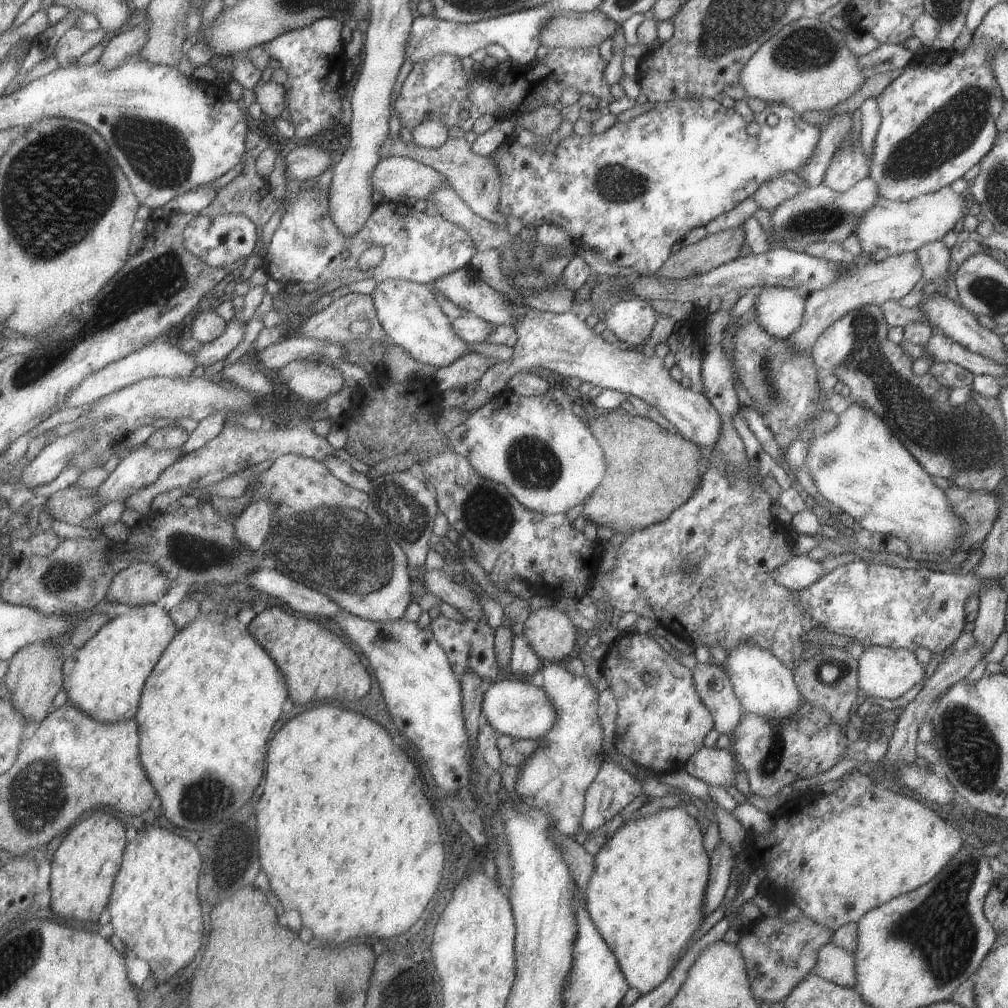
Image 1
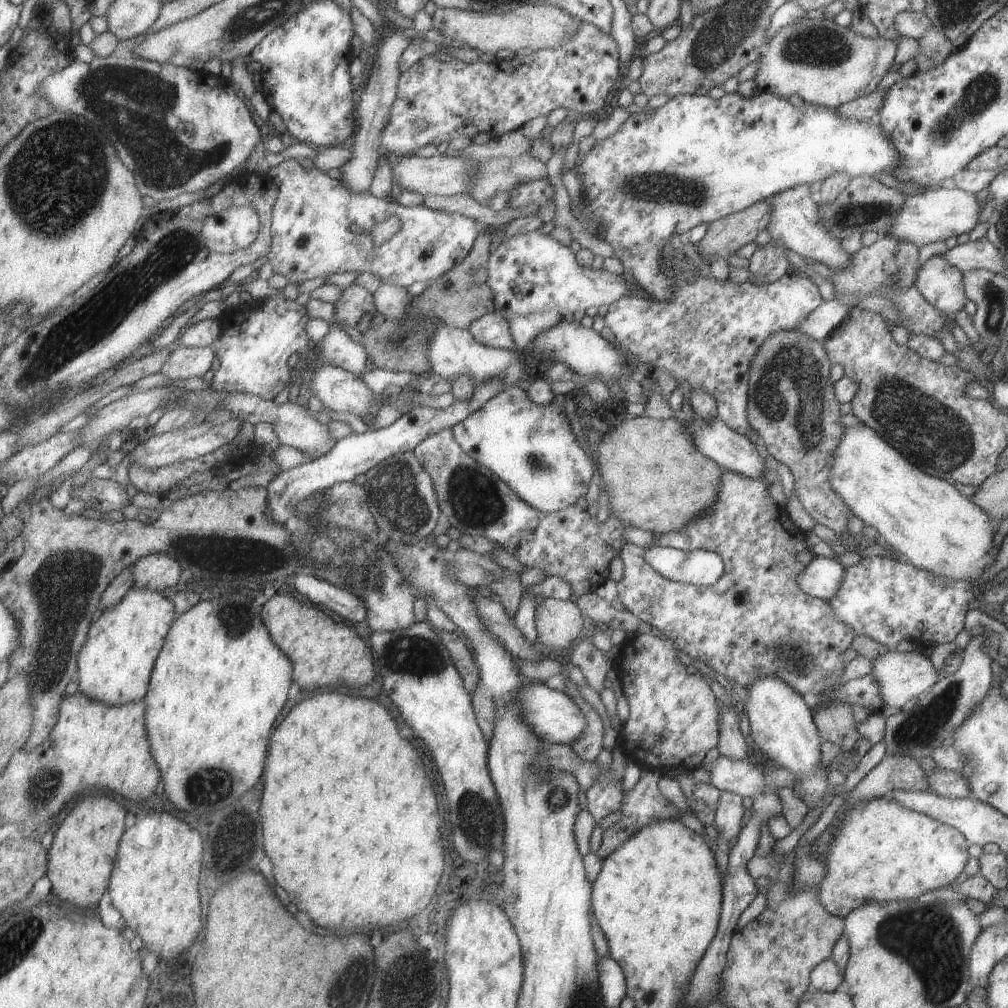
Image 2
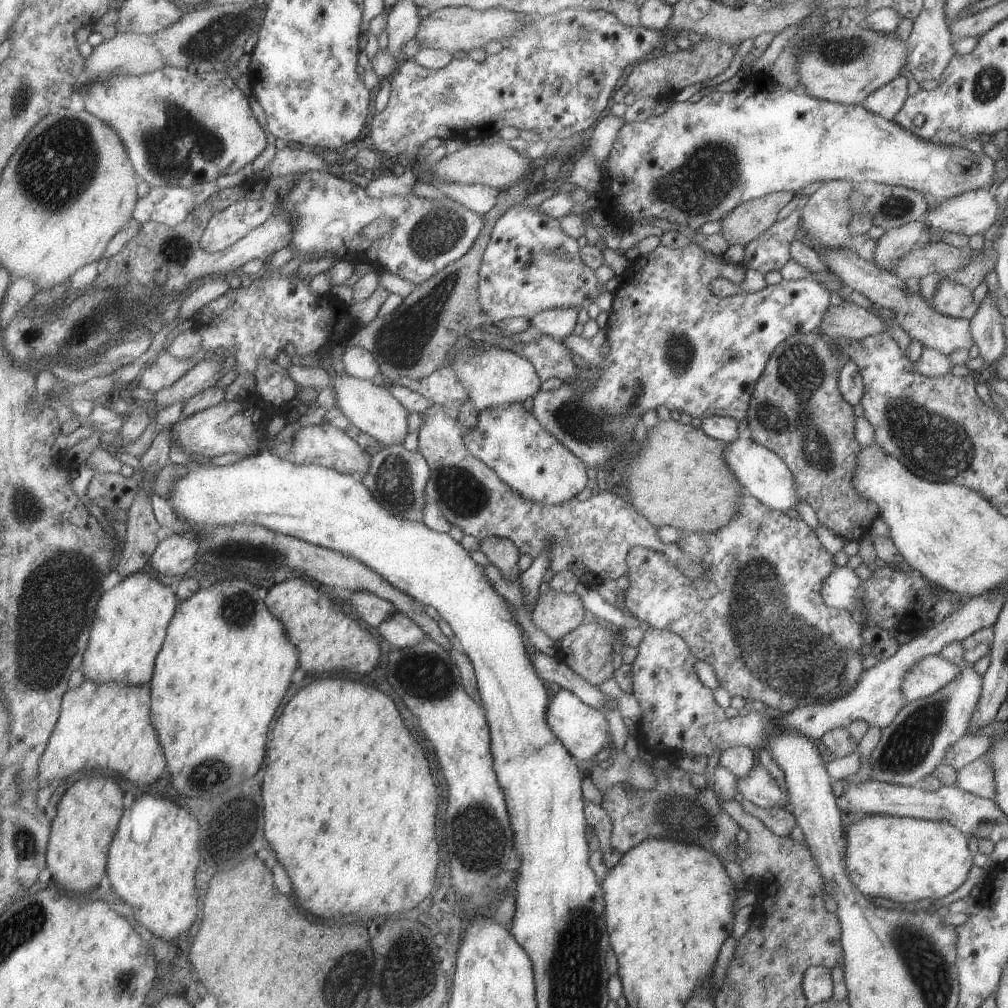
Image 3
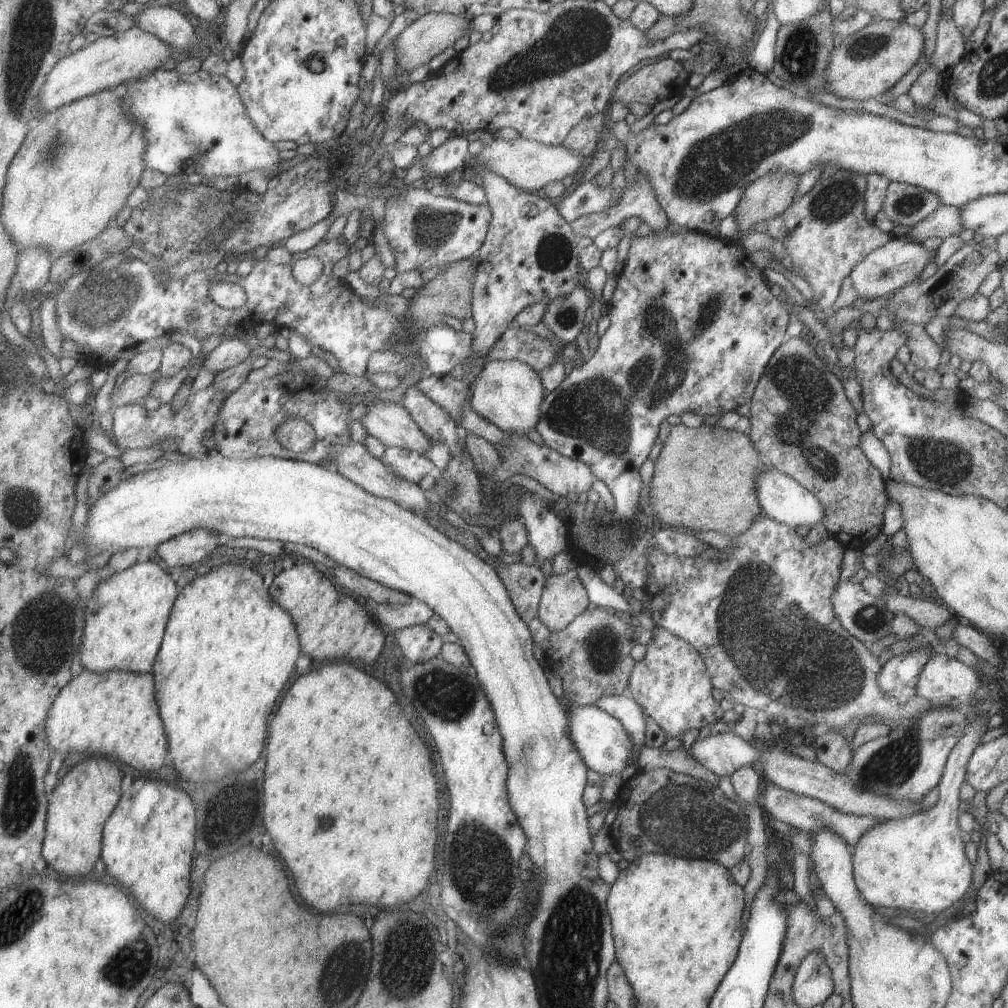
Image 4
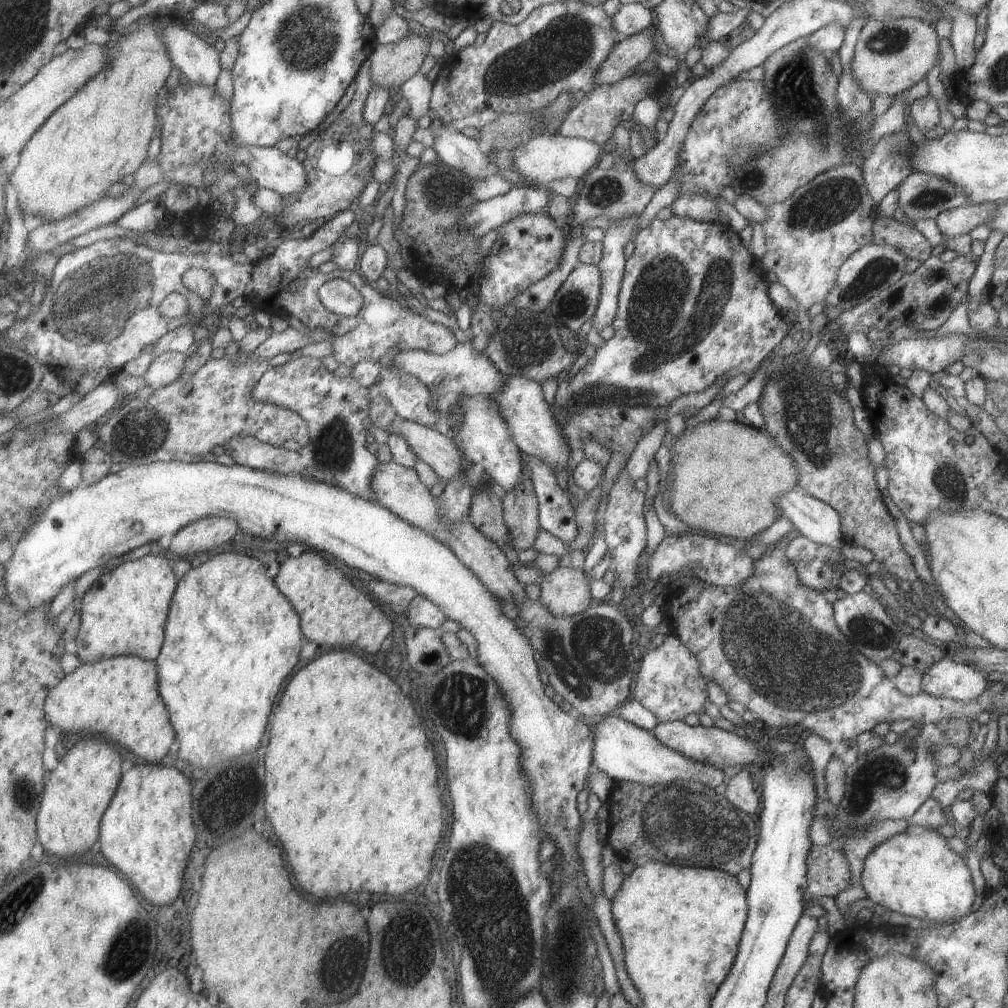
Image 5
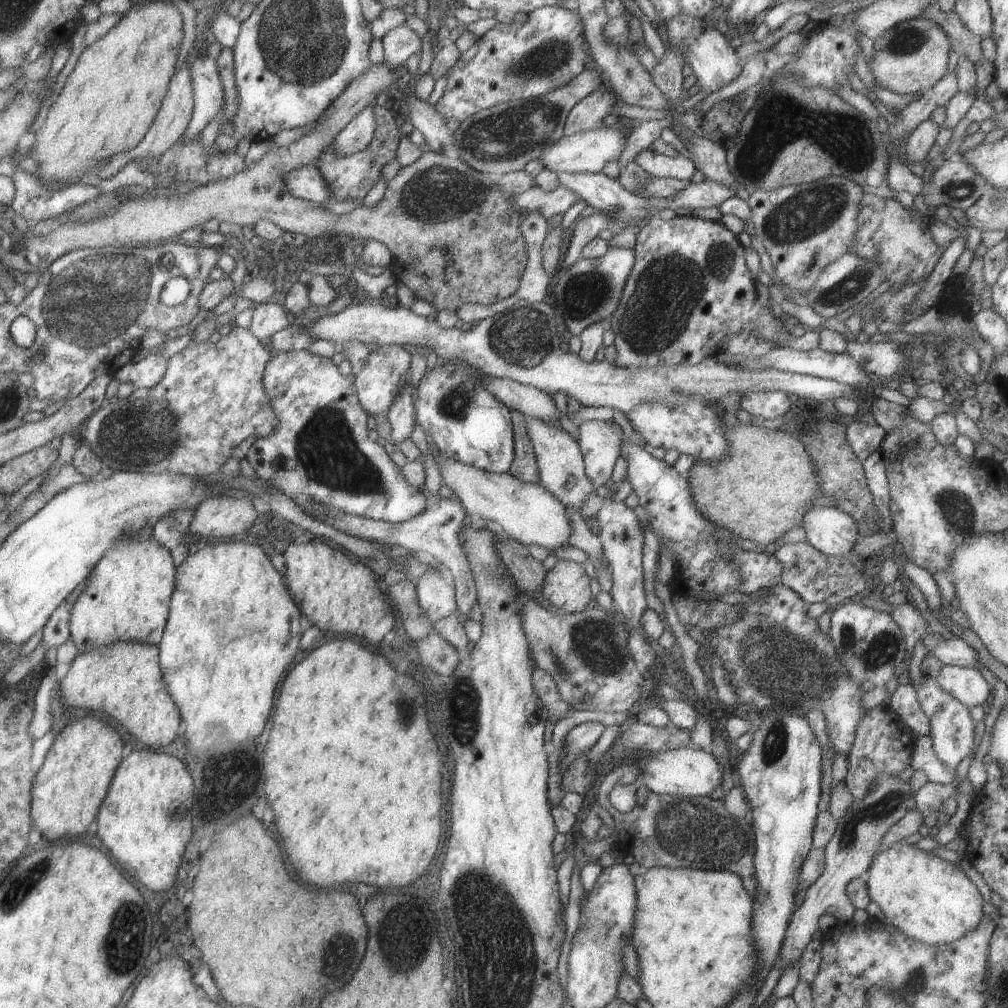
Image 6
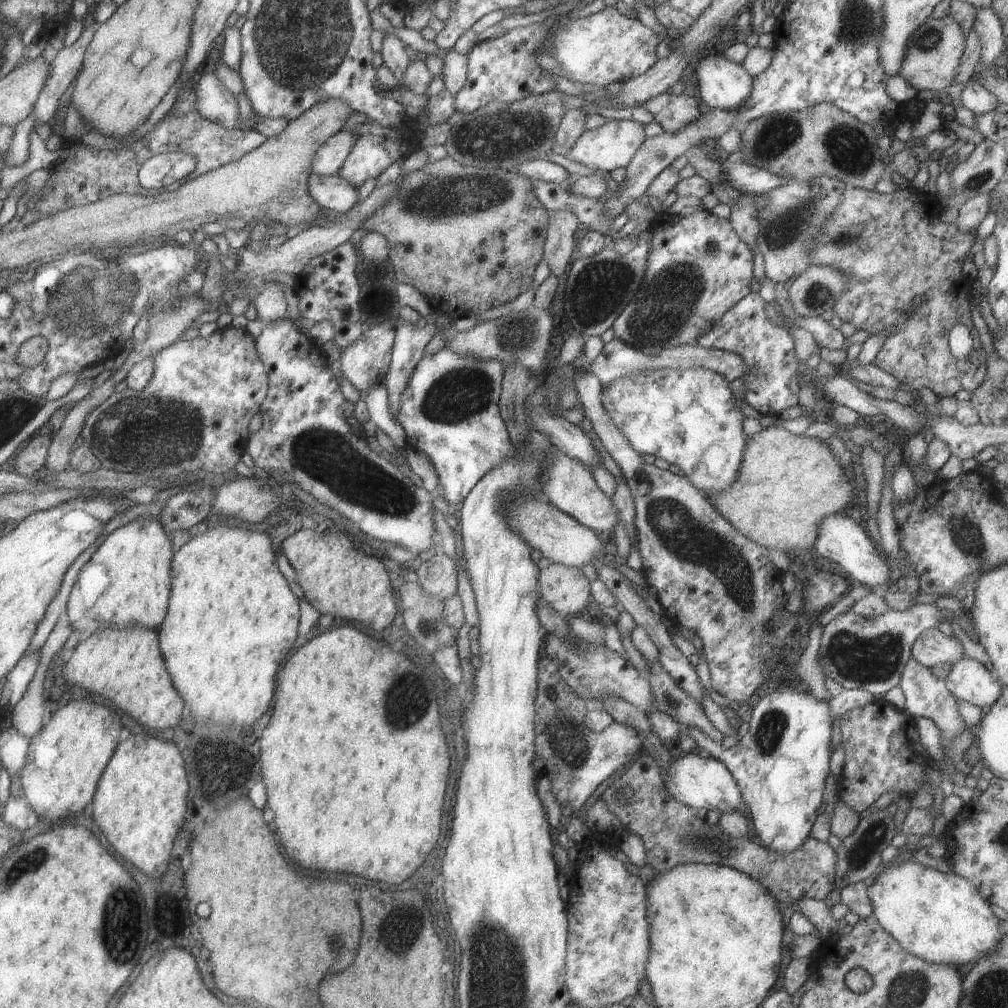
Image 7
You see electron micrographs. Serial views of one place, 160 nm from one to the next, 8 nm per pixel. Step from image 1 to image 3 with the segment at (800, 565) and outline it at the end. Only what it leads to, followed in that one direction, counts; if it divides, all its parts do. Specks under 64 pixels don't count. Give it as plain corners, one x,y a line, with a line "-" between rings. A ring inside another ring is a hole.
835,565
822,580
820,595
828,607
846,610
853,614
855,622
866,624
864,615
856,612
859,600
856,586
859,583
860,580
851,567

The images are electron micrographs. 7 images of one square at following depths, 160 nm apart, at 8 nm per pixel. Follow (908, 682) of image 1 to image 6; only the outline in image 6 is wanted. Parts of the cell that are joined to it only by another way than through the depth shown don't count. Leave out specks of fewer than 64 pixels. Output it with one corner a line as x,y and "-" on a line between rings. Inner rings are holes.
943,665
934,680
951,698
955,698
967,708
986,706
992,695
992,686
985,682
975,668

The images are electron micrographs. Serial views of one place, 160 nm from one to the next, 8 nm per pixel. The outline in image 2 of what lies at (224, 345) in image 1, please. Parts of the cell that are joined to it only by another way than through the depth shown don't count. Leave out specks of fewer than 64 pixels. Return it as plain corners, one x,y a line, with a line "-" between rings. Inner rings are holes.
209,347
177,348
161,368
161,374
168,379
185,380
189,378
201,379
219,360
215,350

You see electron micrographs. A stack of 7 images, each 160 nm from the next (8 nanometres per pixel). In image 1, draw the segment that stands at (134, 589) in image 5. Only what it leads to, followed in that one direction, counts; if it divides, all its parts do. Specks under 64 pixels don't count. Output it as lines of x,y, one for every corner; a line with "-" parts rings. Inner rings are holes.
157,604
124,608
85,646
69,651
63,677
68,702
105,724
135,719
148,678
179,631
172,616

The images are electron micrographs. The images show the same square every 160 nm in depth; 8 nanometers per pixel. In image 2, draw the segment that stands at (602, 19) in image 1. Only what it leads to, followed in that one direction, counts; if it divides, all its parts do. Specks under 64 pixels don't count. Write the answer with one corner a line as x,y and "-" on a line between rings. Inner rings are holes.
522,5
503,14
495,12
470,12
467,10
456,10
455,8
438,8
432,15
432,29
437,31
445,38
466,44
469,48
480,53
496,53
497,50
509,49
516,52
519,50
530,49
535,51
543,48
557,48
561,46
565,40
569,40
569,36
573,36
579,28
580,20
573,17
567,12
561,12
559,8
553,6
530,6

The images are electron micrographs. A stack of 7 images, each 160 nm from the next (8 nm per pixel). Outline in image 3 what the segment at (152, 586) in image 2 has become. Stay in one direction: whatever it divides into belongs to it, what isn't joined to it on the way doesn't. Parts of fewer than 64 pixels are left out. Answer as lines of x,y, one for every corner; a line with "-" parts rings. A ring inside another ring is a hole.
168,533
151,555
149,564
159,575
183,576
195,566
199,552
200,544
193,535

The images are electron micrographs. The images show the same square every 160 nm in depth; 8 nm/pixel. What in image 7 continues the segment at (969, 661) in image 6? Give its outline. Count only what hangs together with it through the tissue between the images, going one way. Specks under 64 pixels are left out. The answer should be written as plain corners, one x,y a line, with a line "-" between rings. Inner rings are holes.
929,627
913,642
910,657
918,664
931,669
937,664
951,664
964,658
961,642
941,634
938,628

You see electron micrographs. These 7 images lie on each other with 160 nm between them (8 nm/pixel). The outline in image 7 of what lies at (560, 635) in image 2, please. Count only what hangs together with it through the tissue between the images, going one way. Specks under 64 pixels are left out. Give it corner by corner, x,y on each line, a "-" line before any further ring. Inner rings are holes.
550,563
538,573
538,592
544,602
549,604
559,616
569,617
583,614
584,607
591,600
590,582
580,568
569,568
561,564

